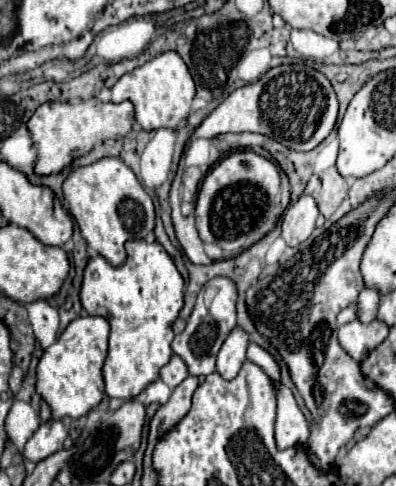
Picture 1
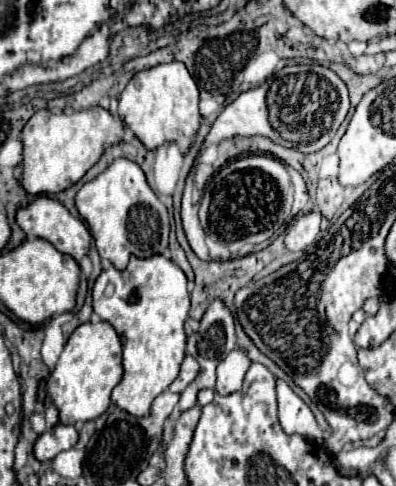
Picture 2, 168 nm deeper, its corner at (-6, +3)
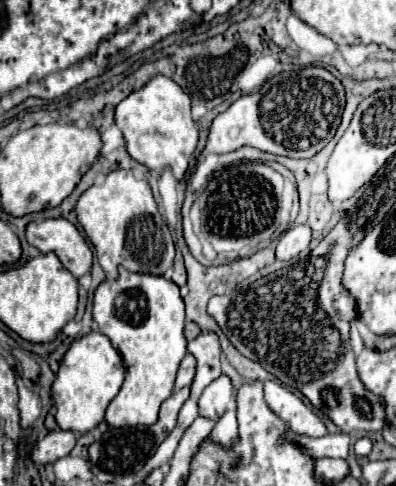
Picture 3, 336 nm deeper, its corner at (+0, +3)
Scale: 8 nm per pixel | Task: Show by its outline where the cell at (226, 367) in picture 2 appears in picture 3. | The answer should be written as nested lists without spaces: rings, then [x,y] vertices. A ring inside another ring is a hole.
[[[220,375],[220,379],[212,381],[204,389],[198,401],[198,415],[204,419],[218,421],[230,405],[232,405],[232,381],[226,375]]]

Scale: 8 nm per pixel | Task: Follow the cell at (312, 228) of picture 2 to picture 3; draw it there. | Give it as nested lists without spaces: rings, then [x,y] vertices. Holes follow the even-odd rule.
[[[298,225],[288,229],[276,245],[276,259],[290,261],[292,257],[298,257],[302,251],[308,249],[310,235],[312,235],[312,229],[308,225]]]

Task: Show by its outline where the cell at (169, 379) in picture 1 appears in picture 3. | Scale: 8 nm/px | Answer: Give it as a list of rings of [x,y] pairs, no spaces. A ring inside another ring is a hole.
[[[188,353],[186,357],[184,357],[184,361],[180,363],[180,369],[178,369],[178,377],[176,377],[176,391],[178,389],[182,389],[182,387],[186,387],[186,385],[190,385],[192,383],[192,379],[194,379],[194,375],[196,375],[196,359]]]

